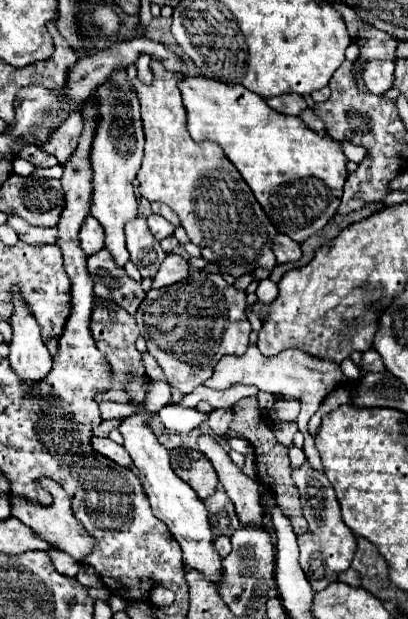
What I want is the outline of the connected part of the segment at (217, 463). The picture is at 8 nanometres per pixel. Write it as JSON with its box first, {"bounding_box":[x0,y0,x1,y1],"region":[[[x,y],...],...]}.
{"bounding_box":[198,435,264,527],"region":[[[202,435],[198,437],[200,451],[212,461],[220,483],[224,485],[228,497],[232,499],[236,507],[236,515],[244,527],[254,525],[254,527],[264,527],[264,511],[260,505],[260,493],[258,493],[258,483],[248,479],[240,467],[236,467],[228,453],[216,443],[214,437]]]}

